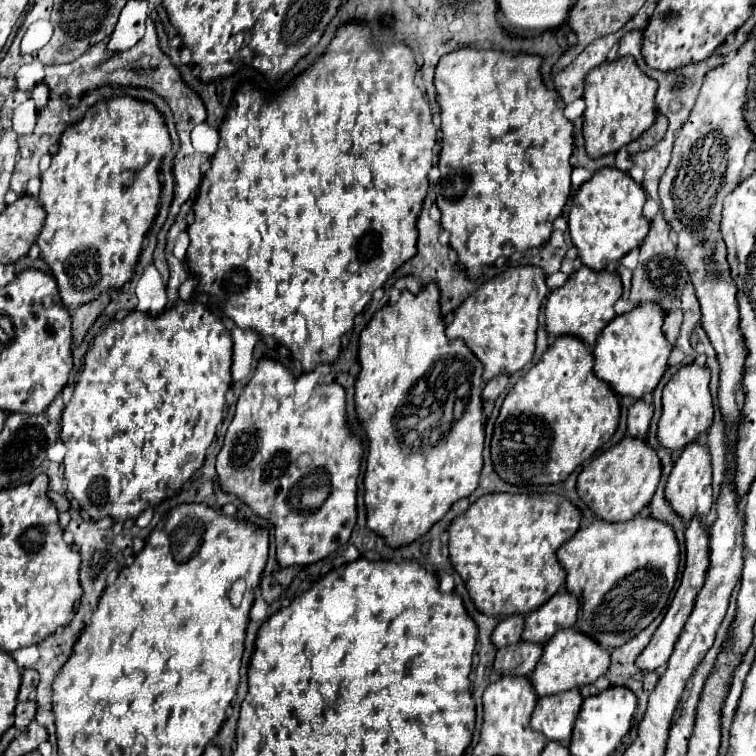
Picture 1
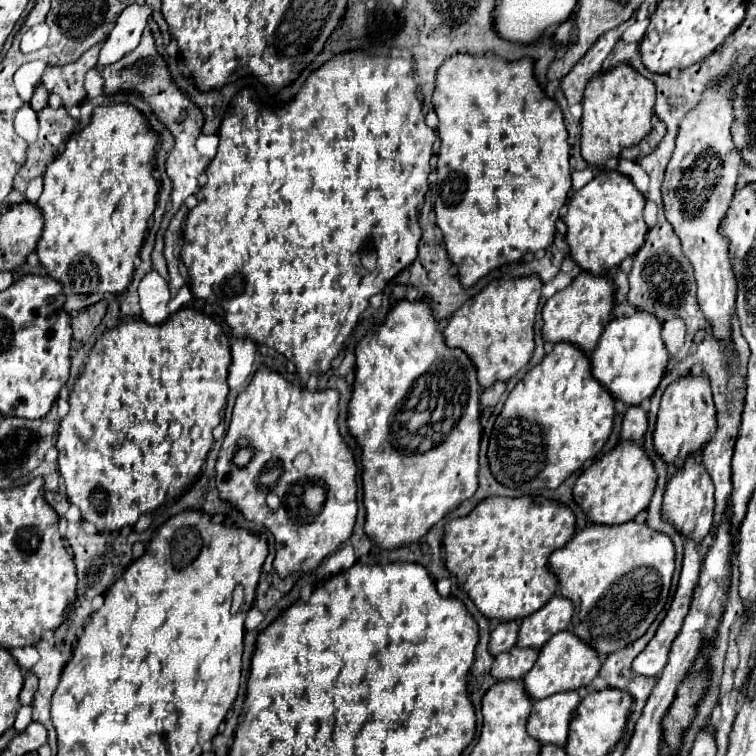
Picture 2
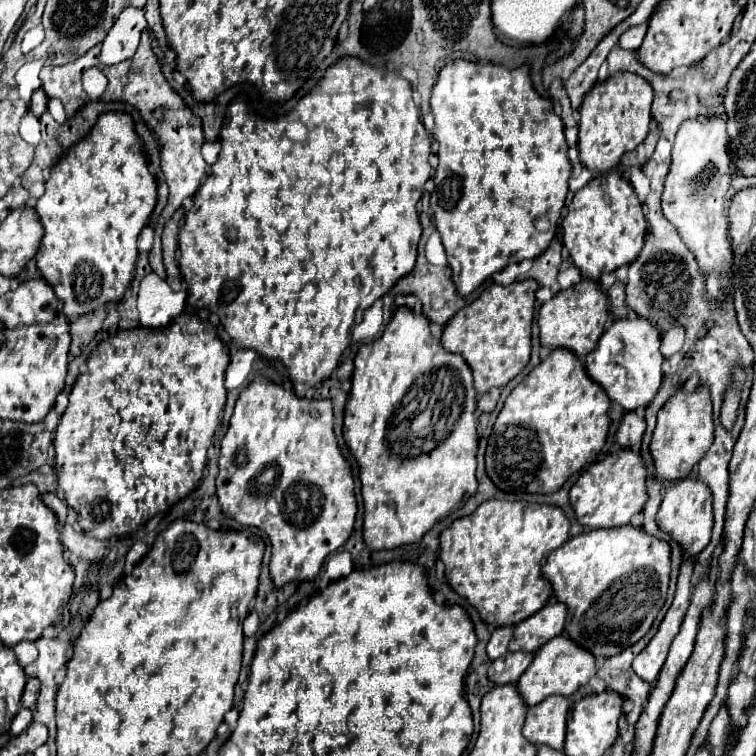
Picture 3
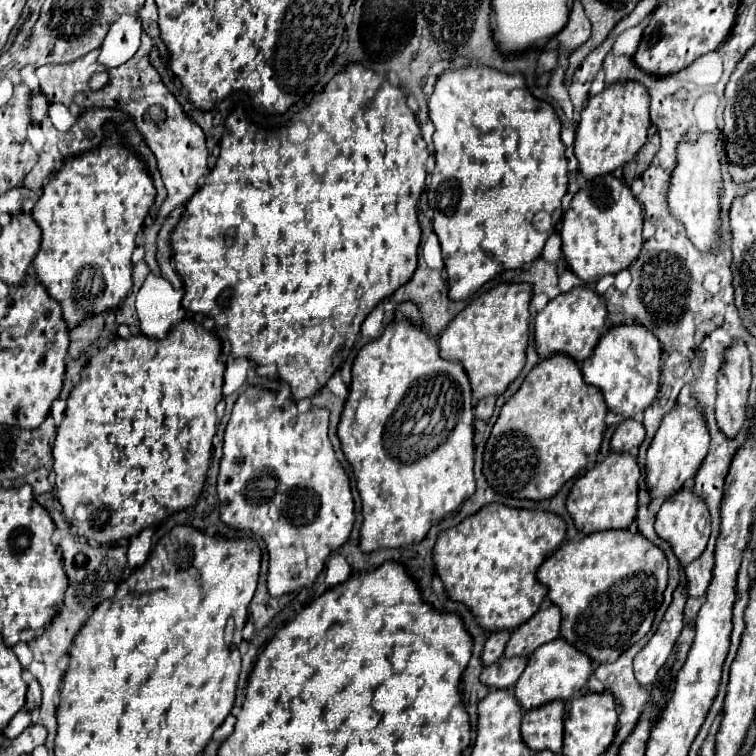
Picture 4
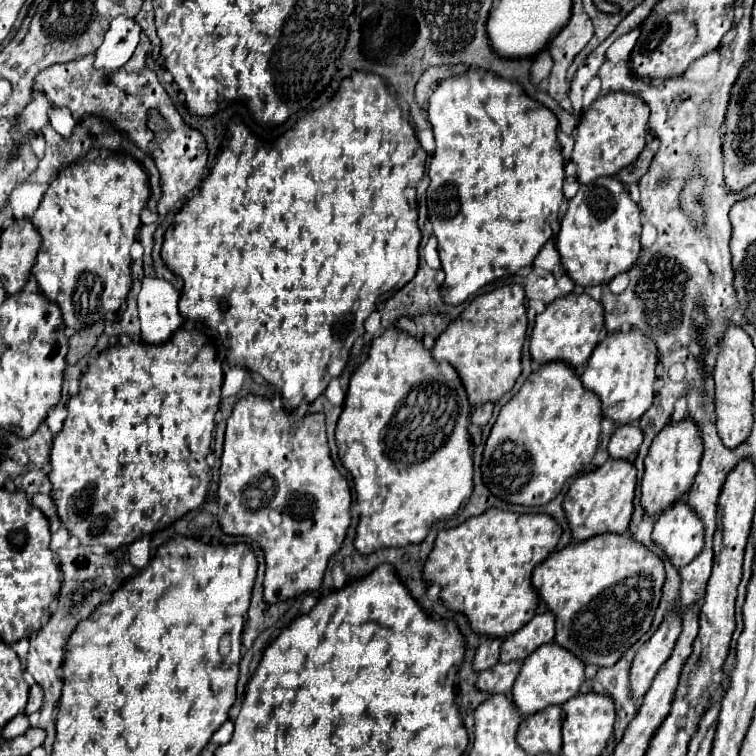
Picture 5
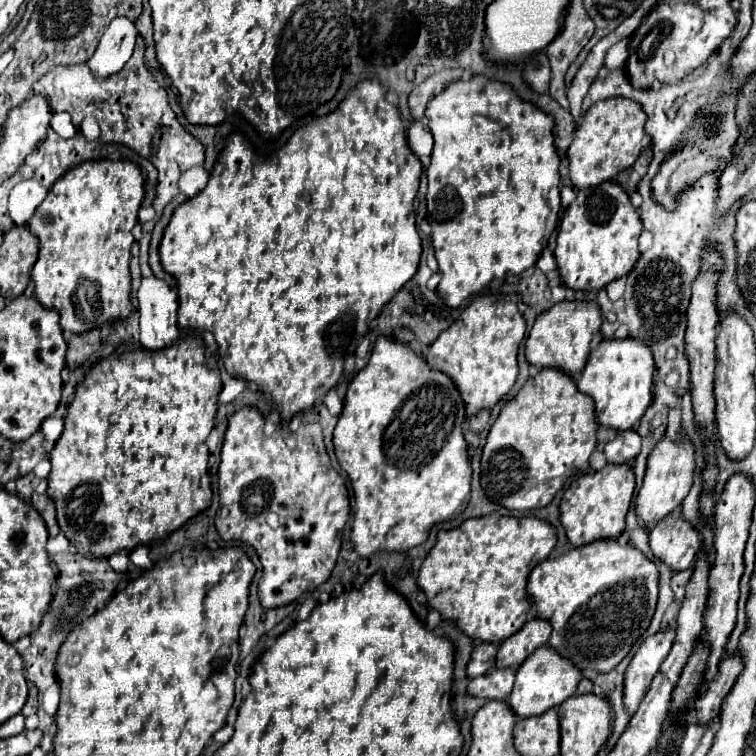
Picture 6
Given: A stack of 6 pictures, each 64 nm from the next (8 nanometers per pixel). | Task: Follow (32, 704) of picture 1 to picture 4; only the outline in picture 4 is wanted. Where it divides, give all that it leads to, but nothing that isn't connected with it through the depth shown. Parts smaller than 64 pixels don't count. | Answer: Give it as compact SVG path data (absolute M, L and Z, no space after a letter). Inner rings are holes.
M20 710L8 724L8 730L4 730L4 734L8 738L16 738L24 728L28 728L32 722L30 722L30 712L28 710Z

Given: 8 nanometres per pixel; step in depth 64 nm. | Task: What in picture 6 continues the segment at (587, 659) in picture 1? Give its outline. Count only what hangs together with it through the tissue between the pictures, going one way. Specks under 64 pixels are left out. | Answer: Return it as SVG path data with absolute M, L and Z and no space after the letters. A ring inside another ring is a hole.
M542 646L536 652L532 652L518 668L508 704L520 718L538 716L548 708L558 708L566 698L574 696L580 680L582 680L582 670L576 670L576 666L568 662L568 658L560 658L560 654L556 654L556 650L552 650L550 646Z

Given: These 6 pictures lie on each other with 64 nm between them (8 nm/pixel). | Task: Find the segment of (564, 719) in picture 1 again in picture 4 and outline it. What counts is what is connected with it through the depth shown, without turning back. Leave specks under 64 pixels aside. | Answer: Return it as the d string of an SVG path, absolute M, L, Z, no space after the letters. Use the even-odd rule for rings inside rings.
M552 700L546 706L532 708L522 718L522 740L534 752L552 750L562 752L564 734L564 700Z

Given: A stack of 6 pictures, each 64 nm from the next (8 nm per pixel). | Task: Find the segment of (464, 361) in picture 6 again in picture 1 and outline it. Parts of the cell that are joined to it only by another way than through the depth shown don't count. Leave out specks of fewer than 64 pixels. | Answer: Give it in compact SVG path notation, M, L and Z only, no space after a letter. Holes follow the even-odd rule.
M508 266L502 274L486 280L470 294L446 328L450 340L464 340L476 358L484 364L484 380L502 372L512 374L524 368L534 356L538 314L544 298L550 294L544 274L538 266Z

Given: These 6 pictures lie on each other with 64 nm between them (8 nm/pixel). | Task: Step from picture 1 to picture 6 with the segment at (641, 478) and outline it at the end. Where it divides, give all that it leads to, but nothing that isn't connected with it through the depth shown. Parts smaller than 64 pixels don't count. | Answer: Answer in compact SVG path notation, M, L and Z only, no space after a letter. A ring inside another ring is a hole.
M606 464L602 470L584 474L570 484L560 502L560 520L572 546L590 544L598 538L618 538L626 528L626 514L634 494L634 472L628 464Z

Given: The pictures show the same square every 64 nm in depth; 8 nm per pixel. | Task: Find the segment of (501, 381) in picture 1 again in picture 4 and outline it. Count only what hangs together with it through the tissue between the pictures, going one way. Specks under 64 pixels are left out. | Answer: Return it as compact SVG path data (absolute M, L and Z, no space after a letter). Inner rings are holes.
M488 396L488 398L482 398L478 404L476 404L476 418L480 420L490 420L492 412L494 412L494 404L496 404L496 396Z

